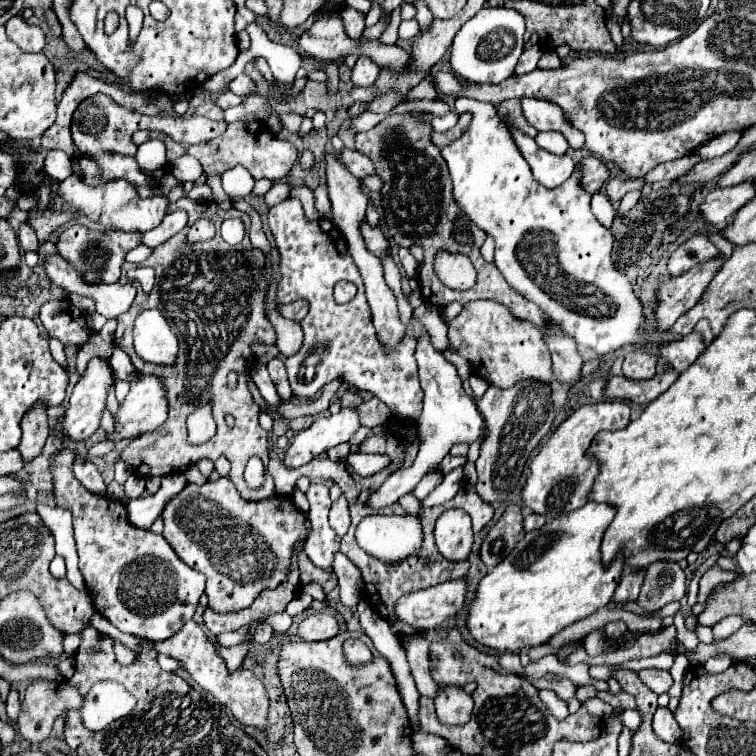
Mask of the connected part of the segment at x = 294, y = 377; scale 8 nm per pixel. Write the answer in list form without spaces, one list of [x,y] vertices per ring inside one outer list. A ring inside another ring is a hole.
[[[287,198],[281,204],[273,206],[269,210],[267,224],[269,224],[269,230],[275,238],[275,242],[277,242],[277,250],[281,256],[281,260],[279,260],[281,280],[277,284],[277,296],[275,296],[277,304],[287,304],[287,302],[295,302],[295,300],[303,298],[311,306],[307,318],[301,320],[301,328],[305,334],[303,346],[295,356],[285,360],[287,378],[289,378],[293,394],[303,396],[303,398],[313,398],[325,384],[333,382],[335,378],[341,378],[349,386],[353,386],[361,392],[371,392],[373,396],[377,396],[381,402],[385,402],[389,406],[393,416],[399,416],[401,420],[407,420],[407,422],[415,422],[419,418],[421,408],[423,408],[423,390],[419,386],[419,376],[415,372],[415,358],[413,358],[415,339],[405,336],[395,350],[391,351],[391,356],[387,356],[383,352],[383,348],[379,348],[379,340],[377,340],[375,328],[371,324],[371,310],[369,310],[369,304],[365,300],[363,280],[361,280],[359,268],[355,266],[353,258],[347,252],[347,244],[345,244],[345,238],[341,238],[341,232],[327,218],[319,218],[313,222],[305,220],[303,206],[297,198]],[[339,280],[349,280],[357,286],[355,298],[347,304],[337,304],[333,300],[333,286]]]

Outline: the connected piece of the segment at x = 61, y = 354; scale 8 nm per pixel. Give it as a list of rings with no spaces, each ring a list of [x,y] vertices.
[[[49,337],[49,348],[54,360],[64,369],[69,368],[67,358],[65,357],[64,346],[56,338]]]

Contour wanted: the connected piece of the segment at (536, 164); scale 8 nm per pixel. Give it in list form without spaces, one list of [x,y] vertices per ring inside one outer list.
[[[509,122],[505,126],[511,132],[519,152],[527,160],[527,164],[529,164],[529,168],[533,172],[533,178],[539,184],[543,184],[545,188],[557,188],[557,186],[561,186],[573,174],[575,162],[567,154],[555,156],[551,152],[545,152],[545,150],[537,148],[535,140],[529,138],[527,134],[523,134],[519,128],[511,126]]]

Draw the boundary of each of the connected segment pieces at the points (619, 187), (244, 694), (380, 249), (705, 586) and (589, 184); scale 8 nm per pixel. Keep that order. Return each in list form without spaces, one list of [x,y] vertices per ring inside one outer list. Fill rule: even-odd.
[[[611,178],[611,182],[605,184],[605,194],[613,200],[619,202],[629,190],[637,190],[641,188],[643,182],[641,180],[631,180],[631,178]]]
[[[185,622],[185,626],[171,638],[163,640],[163,642],[152,643],[157,652],[175,658],[183,670],[189,672],[189,676],[209,694],[213,694],[221,704],[225,704],[227,710],[231,710],[231,714],[235,716],[235,720],[239,720],[245,726],[253,726],[259,732],[265,730],[267,726],[267,710],[269,710],[269,696],[267,690],[263,686],[263,682],[253,674],[253,670],[241,668],[235,672],[229,672],[223,658],[217,654],[213,642],[207,638],[207,634],[193,622]]]
[[[363,220],[363,222],[361,222],[361,236],[363,236],[363,240],[365,240],[367,250],[373,252],[377,258],[381,258],[381,254],[383,254],[383,252],[387,250],[387,246],[389,246],[385,234],[381,232],[381,228],[373,228],[373,226],[369,226],[367,220]]]
[[[713,566],[709,568],[709,572],[703,574],[701,578],[701,588],[699,588],[699,602],[703,602],[711,590],[719,588],[719,586],[725,586],[729,582],[737,580],[737,574],[735,572],[729,572],[729,570],[723,570],[719,566]]]
[[[595,156],[585,158],[581,162],[581,186],[585,192],[595,194],[601,190],[601,186],[609,180],[609,168]]]

